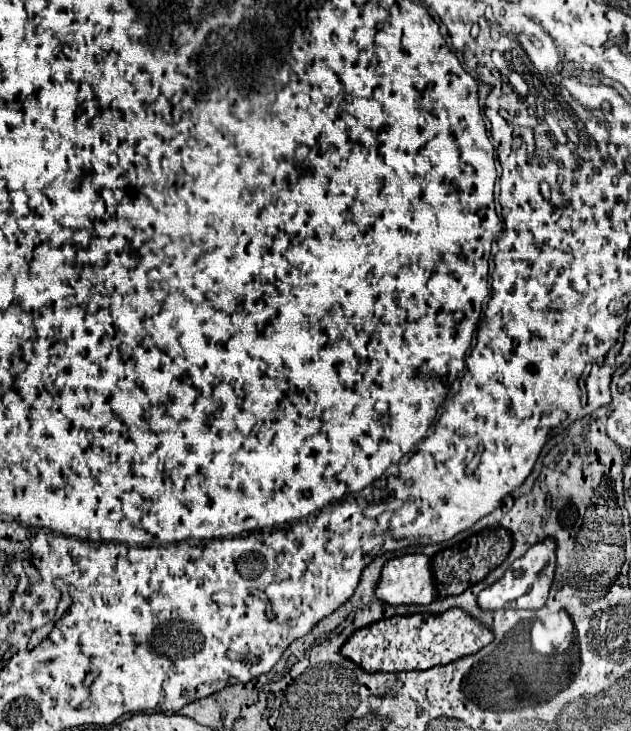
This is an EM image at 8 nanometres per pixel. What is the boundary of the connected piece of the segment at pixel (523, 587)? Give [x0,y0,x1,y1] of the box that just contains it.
[478,537,556,609]

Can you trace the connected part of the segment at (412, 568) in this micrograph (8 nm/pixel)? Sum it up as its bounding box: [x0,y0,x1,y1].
[376,555,438,605]

